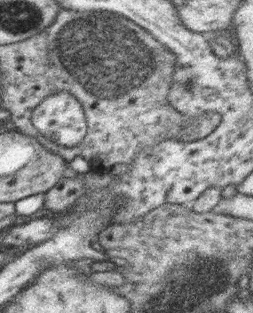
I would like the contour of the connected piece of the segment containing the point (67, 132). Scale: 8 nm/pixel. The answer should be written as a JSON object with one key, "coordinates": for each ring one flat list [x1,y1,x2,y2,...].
{"coordinates":[[67,90,47,96,34,111,32,123,41,137,67,147,79,145,85,139,87,122,84,107]]}

